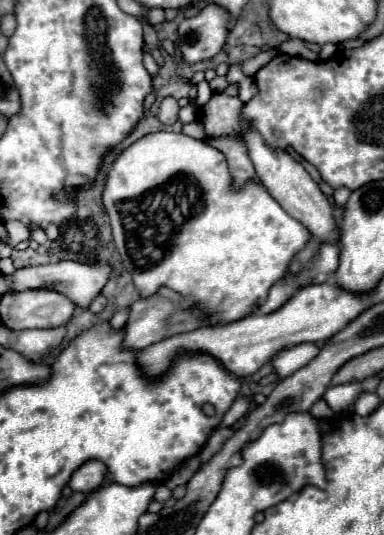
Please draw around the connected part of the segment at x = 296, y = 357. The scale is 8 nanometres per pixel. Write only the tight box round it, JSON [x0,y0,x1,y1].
[272,344,310,378]

